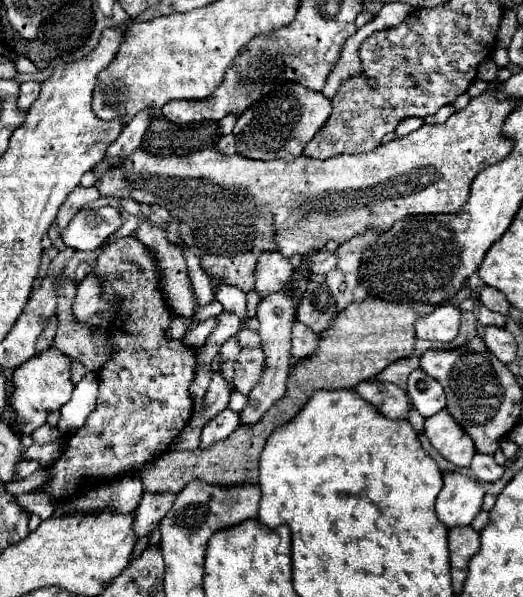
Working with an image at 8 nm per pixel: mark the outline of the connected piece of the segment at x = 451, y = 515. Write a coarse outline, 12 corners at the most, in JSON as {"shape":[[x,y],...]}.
{"shape":[[452,471],[436,499],[448,529],[480,513],[484,487]]}

